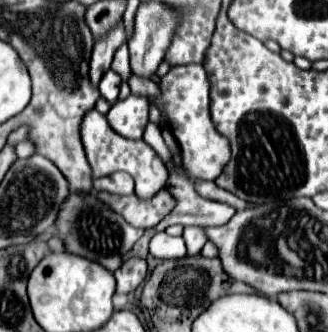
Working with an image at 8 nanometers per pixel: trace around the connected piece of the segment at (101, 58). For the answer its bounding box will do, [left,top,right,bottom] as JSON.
[89,27,127,85]

